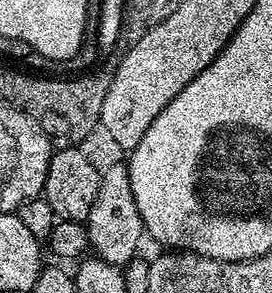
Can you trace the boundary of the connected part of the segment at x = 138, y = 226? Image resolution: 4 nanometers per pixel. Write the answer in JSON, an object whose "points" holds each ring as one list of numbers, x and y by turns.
{"points":[[126,163,111,164,107,169,102,169,97,198,93,198,93,210,89,210,85,223,90,251,98,259,124,269,127,263,140,255,139,243,145,240,145,233,137,202,133,198,133,186,129,182]]}

